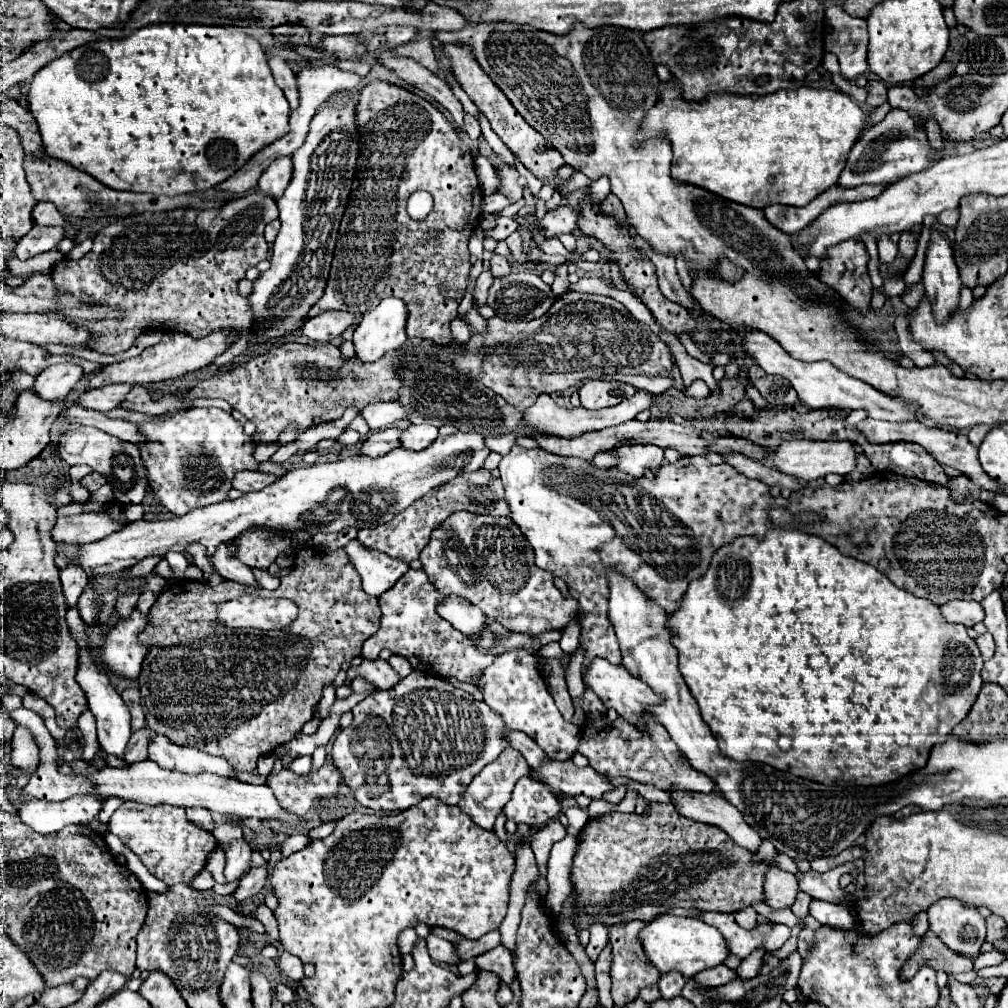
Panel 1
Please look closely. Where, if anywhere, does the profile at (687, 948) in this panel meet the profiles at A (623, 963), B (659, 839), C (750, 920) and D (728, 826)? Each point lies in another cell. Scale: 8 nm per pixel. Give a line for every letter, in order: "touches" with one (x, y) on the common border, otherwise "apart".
A: touches (645, 951)
B: touches (657, 917)
C: apart
D: apart

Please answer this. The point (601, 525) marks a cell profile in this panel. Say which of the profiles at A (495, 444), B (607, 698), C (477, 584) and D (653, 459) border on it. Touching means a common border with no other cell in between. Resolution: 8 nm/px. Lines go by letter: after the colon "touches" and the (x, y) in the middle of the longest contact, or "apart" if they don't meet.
A: touches (509, 450)
B: touches (602, 657)
C: touches (532, 549)
D: touches (628, 474)

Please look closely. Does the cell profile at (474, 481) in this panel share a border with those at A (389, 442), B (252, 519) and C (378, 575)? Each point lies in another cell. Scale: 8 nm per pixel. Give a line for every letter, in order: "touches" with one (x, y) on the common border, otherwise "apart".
A: apart
B: touches (421, 497)
C: touches (380, 550)

